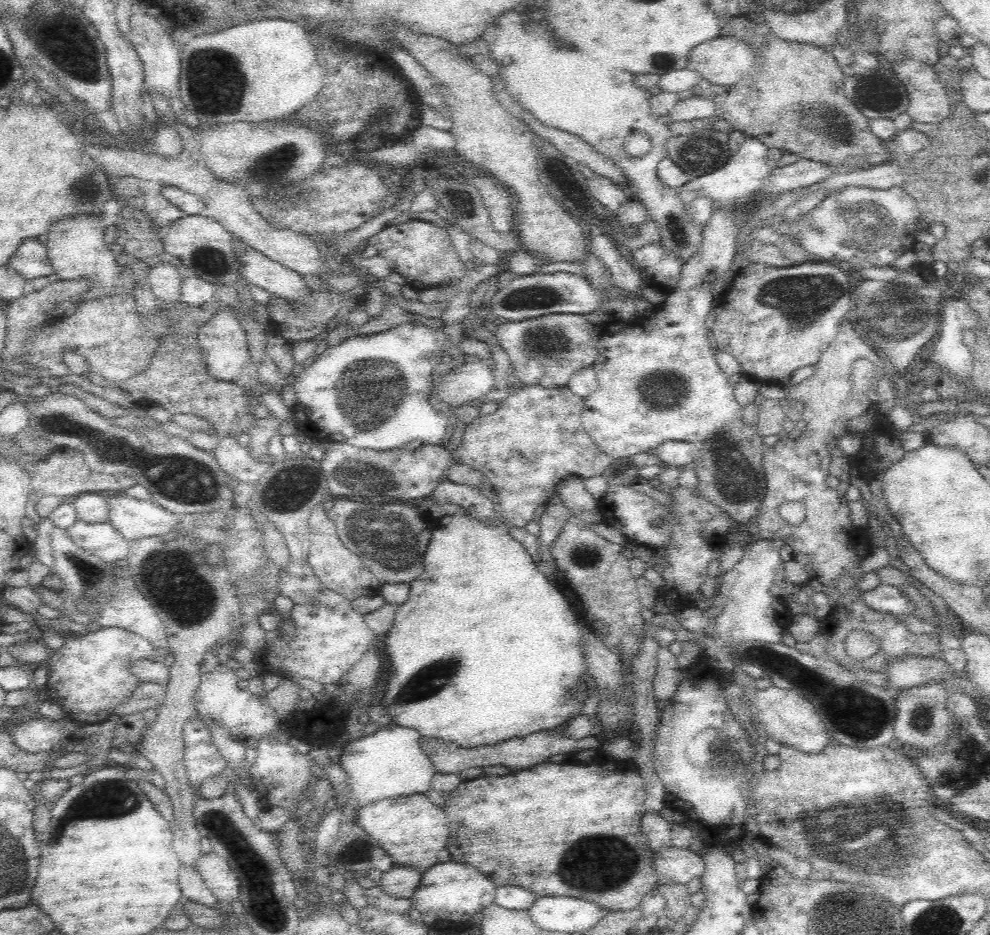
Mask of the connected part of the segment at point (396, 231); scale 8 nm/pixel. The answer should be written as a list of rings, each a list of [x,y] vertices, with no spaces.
[[[411,218],[407,222],[388,226],[371,236],[365,244],[376,247],[377,256],[386,258],[390,268],[401,274],[405,282],[418,292],[428,287],[458,282],[468,272],[453,248],[448,228],[420,219]]]

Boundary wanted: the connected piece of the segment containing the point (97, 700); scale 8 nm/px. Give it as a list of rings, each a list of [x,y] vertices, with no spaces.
[[[102,627],[86,636],[68,638],[46,662],[49,670],[45,687],[47,699],[59,704],[65,716],[80,725],[100,724],[142,683],[129,667],[155,655],[155,646],[150,641],[117,627]]]

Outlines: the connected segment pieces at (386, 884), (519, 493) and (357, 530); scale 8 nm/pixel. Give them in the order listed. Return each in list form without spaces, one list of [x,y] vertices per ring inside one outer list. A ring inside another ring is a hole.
[[[395,865],[382,873],[380,886],[394,898],[410,898],[418,888],[421,874],[412,867]]]
[[[516,384],[509,390],[504,401],[498,403],[496,412],[479,414],[465,425],[461,444],[452,450],[456,463],[466,464],[479,470],[495,488],[493,498],[497,518],[508,525],[522,528],[536,518],[536,511],[541,511],[548,503],[548,498],[556,494],[557,486],[570,475],[585,478],[602,475],[604,470],[615,460],[603,453],[590,435],[580,425],[580,412],[583,399],[576,396],[568,385],[563,387],[543,387]]]
[[[337,498],[337,501],[327,513],[335,524],[338,536],[344,546],[362,559],[365,566],[370,569],[370,572],[381,584],[403,583],[409,586],[422,574],[424,554],[432,530],[436,528],[436,522],[428,520],[426,515],[424,516],[424,511],[420,511],[416,506],[406,504],[362,504],[362,502],[356,502],[356,500]]]

